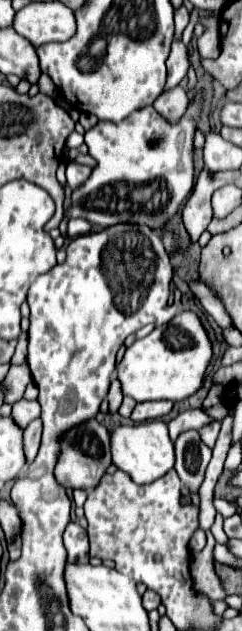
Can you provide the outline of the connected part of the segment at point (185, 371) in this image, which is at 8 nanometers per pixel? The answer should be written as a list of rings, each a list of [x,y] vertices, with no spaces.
[[[183,311],[169,323],[153,329],[147,337],[137,339],[125,351],[123,359],[117,363],[117,379],[121,383],[123,395],[133,397],[135,401],[181,401],[203,385],[203,375],[211,355],[211,341],[199,317],[191,311]]]

